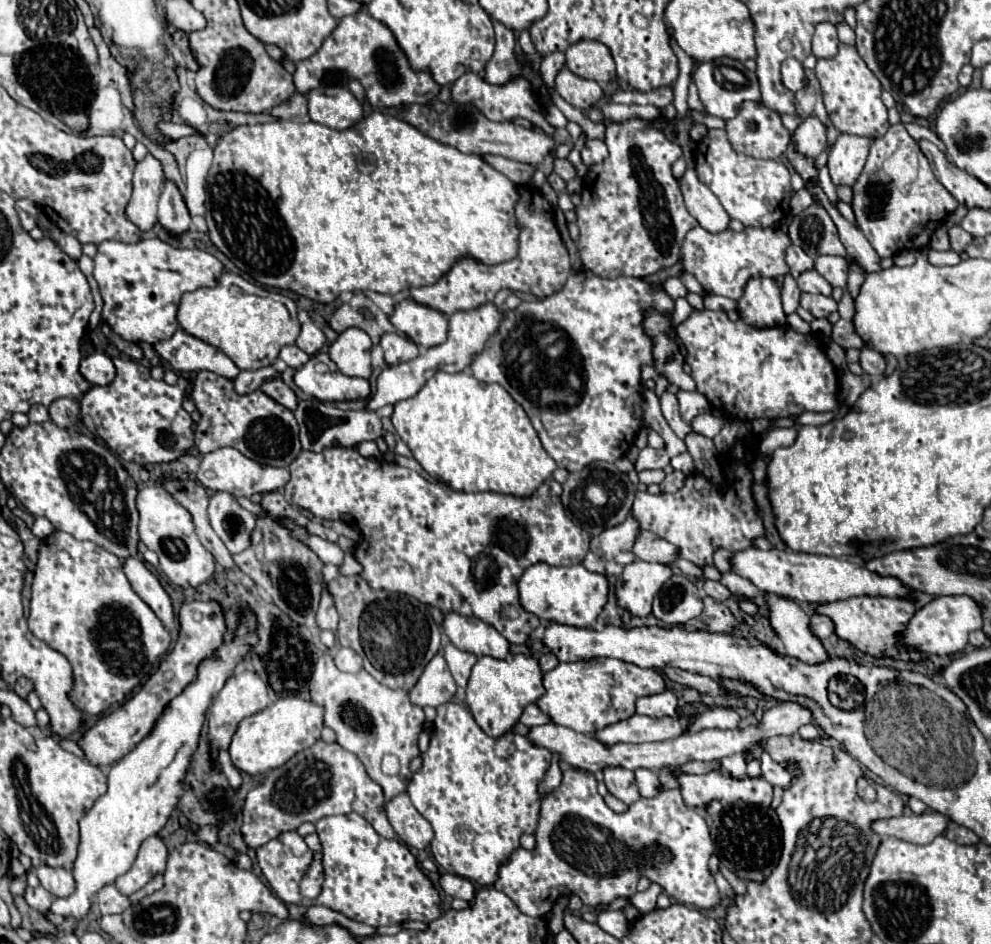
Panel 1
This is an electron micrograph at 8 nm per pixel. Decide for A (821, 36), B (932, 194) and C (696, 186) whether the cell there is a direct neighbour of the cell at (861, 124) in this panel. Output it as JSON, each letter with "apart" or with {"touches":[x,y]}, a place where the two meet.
{"A":{"touches":[831,56]},"B":{"touches":[883,134]},"C":"apart"}

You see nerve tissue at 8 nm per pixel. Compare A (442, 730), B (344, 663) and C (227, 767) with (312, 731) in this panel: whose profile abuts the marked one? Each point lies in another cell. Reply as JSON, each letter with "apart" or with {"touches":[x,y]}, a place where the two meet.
{"A":"apart","B":"apart","C":{"touches":[234,764]}}

